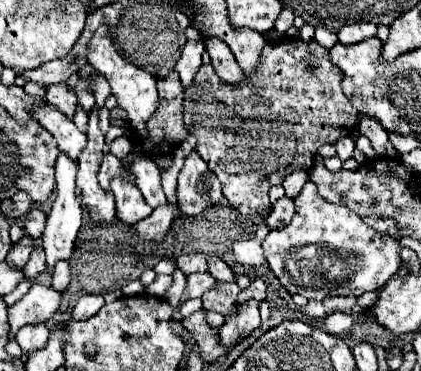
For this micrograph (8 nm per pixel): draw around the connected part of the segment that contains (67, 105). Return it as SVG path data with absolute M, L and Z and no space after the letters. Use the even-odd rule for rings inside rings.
M66 83L60 85L50 85L46 87L46 103L54 103L54 107L58 107L58 111L62 111L64 115L74 117L76 113L76 97L72 91L66 89Z

